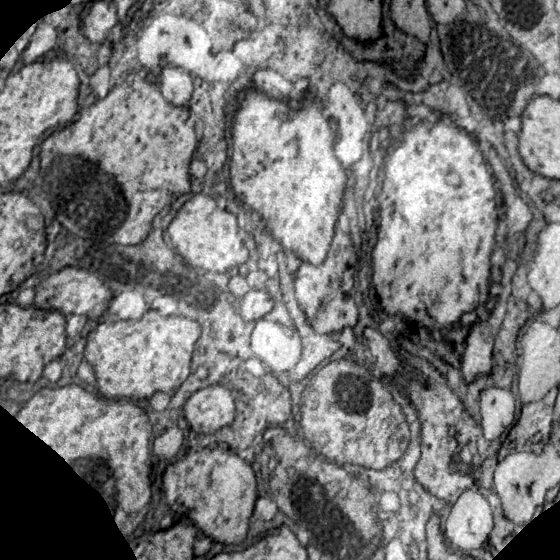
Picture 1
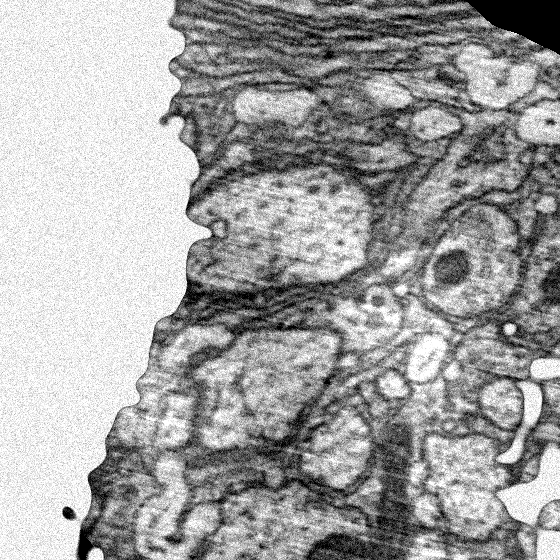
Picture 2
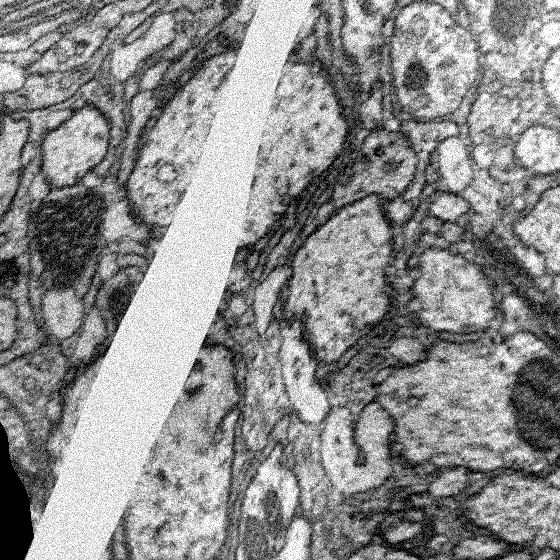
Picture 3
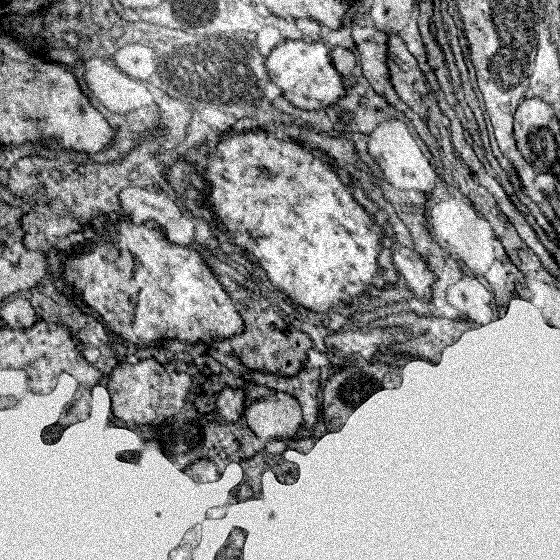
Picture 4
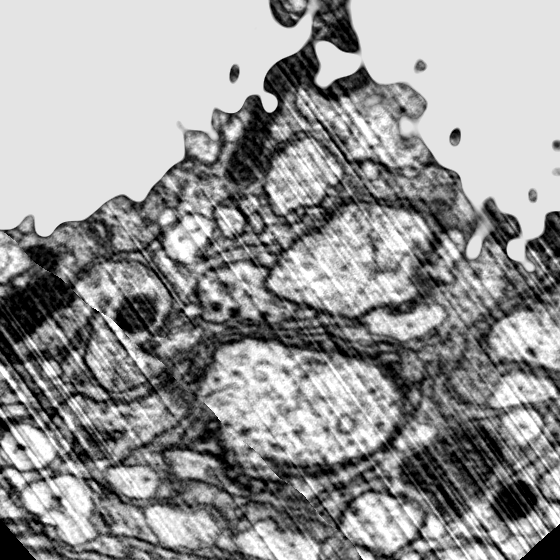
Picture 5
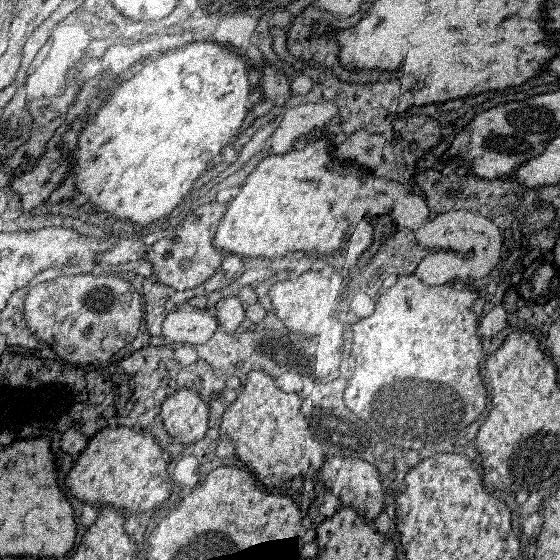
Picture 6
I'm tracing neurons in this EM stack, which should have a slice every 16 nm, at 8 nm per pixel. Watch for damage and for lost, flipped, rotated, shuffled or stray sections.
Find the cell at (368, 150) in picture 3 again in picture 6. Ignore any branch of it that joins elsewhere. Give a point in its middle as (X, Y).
(187, 258)

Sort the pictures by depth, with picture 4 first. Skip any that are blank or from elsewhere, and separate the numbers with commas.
4, 1, 5, 2, 6, 3

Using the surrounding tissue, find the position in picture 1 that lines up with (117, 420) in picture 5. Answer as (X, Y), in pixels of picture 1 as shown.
(437, 432)

